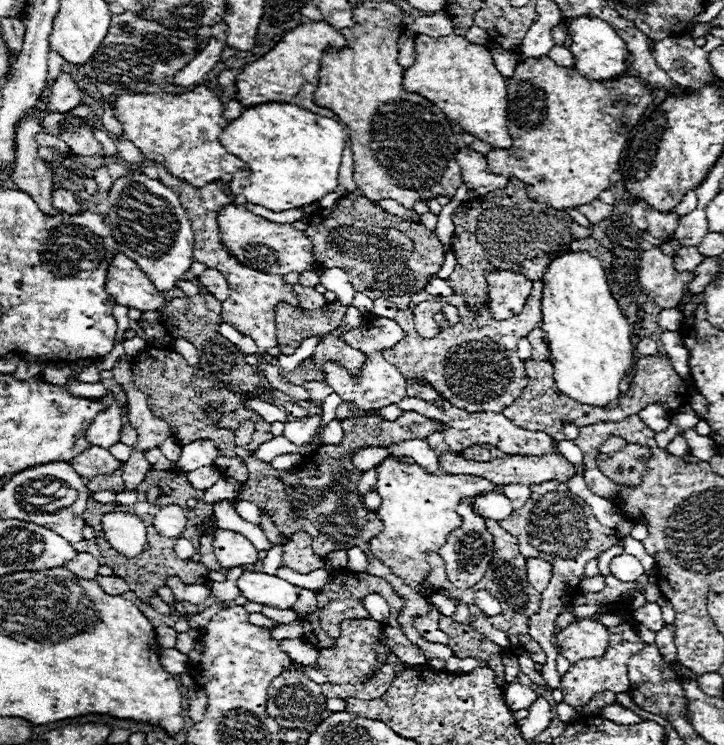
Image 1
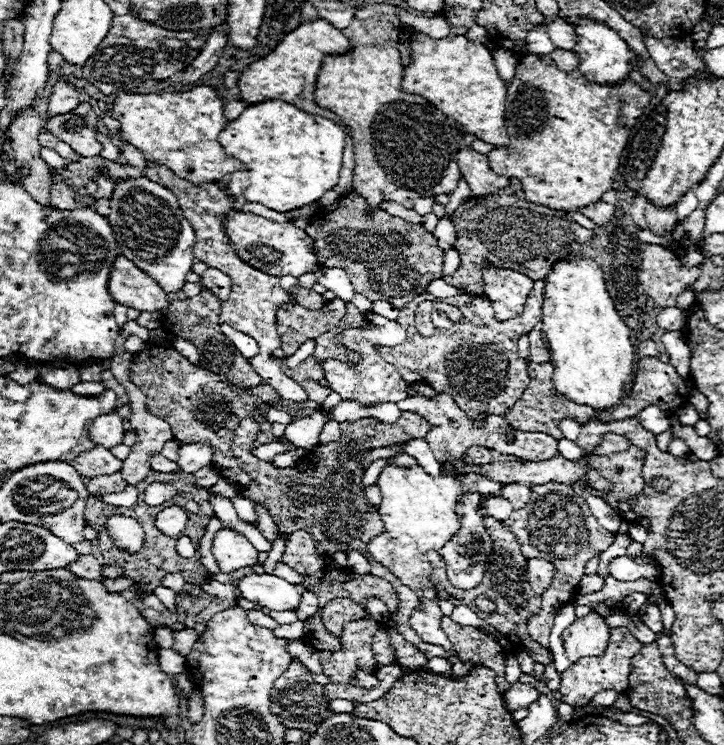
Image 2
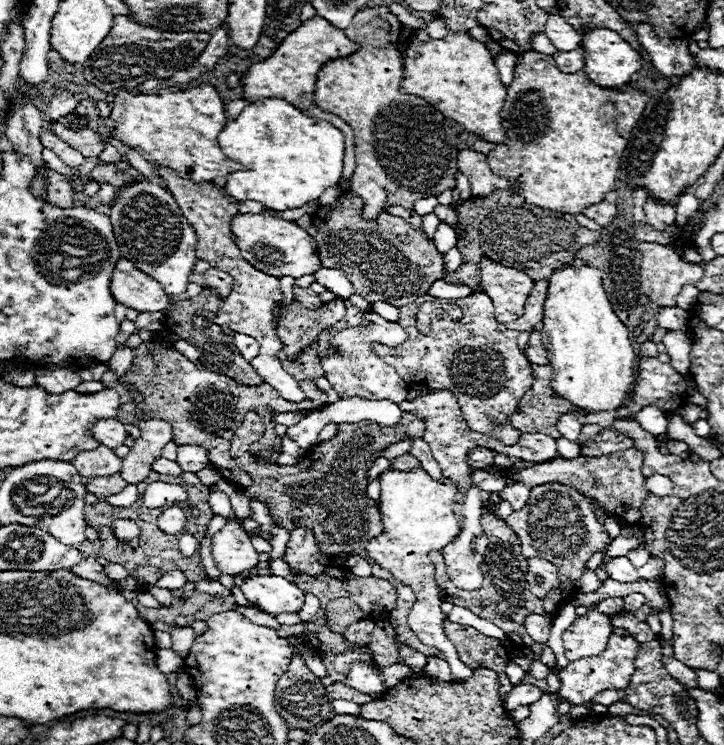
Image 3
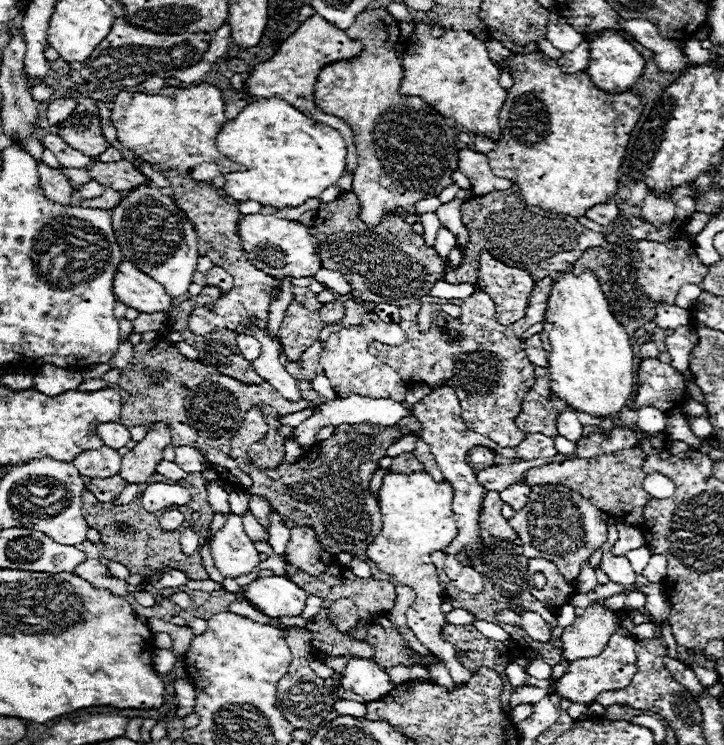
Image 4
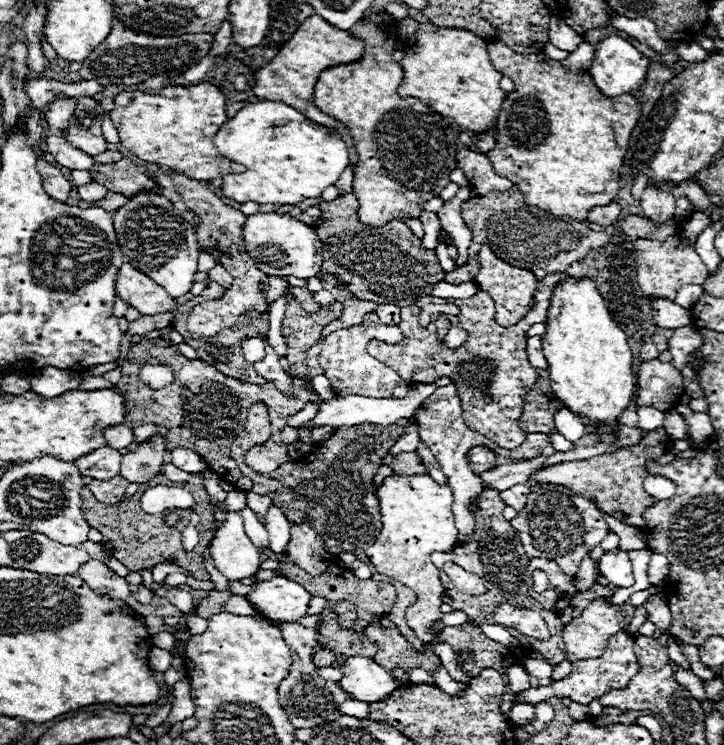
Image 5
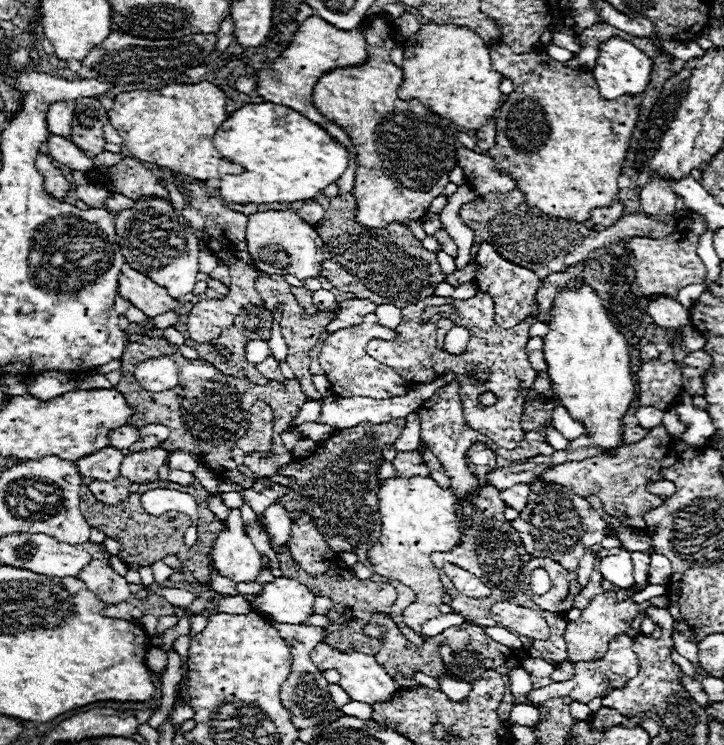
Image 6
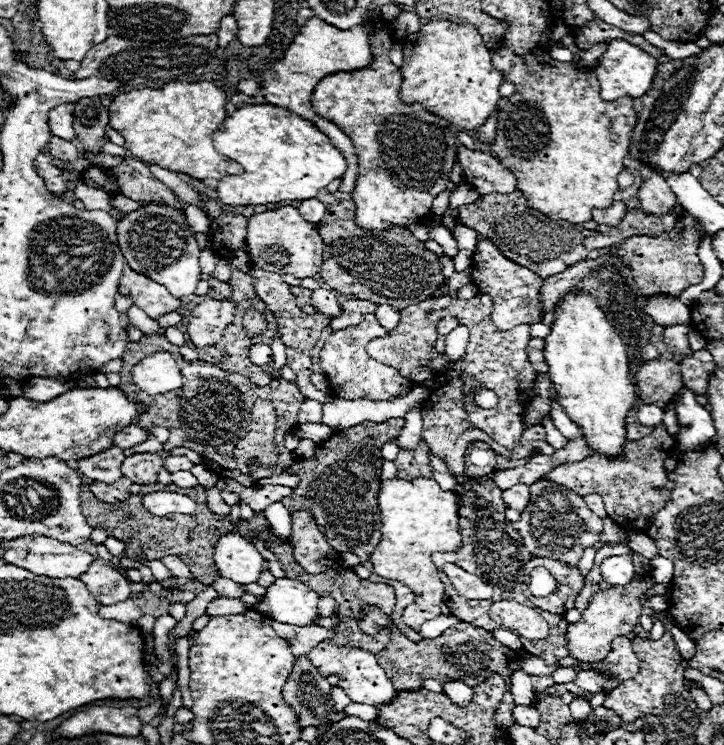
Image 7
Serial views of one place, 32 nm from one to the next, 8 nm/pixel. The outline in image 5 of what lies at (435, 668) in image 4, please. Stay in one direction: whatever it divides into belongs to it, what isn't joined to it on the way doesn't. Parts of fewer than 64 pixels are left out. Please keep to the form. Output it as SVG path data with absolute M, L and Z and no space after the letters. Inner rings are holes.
M438 666L438 670L434 672L434 682L446 692L446 694L456 694L456 692L460 692L460 690L464 690L466 688L466 684L462 684L462 682L454 682L452 678L450 678L450 674L448 674L448 670L444 668L444 666Z

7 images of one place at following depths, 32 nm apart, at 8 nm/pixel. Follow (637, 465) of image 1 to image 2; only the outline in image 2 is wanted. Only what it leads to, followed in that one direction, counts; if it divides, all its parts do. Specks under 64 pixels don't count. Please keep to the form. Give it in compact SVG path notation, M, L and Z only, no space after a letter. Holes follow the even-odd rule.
M630 446L624 452L614 452L614 454L606 454L606 456L594 456L590 460L590 464L606 478L614 484L614 488L610 490L610 494L602 496L598 492L594 492L590 486L588 490L600 498L604 498L612 508L618 510L618 514L624 520L634 522L636 514L630 510L628 498L642 490L644 480L642 480L642 464L644 464L644 450Z

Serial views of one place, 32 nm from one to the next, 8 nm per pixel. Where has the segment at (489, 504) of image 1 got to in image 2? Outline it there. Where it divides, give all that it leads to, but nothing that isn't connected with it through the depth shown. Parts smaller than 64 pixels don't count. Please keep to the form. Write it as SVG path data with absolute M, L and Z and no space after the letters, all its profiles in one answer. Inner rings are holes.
M488 494L486 498L480 500L480 512L482 512L482 516L492 516L492 518L504 520L504 518L508 518L514 512L514 508L512 508L512 504L506 498Z

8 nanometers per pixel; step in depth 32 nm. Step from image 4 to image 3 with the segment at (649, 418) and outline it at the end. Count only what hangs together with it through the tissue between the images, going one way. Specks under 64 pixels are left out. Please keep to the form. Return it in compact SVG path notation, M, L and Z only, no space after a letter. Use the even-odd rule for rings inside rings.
M646 406L646 408L642 408L642 410L636 414L636 420L638 420L638 424L640 424L646 432L650 432L650 434L654 434L654 436L664 434L664 432L668 430L668 416L666 416L666 412L662 412L662 410L656 408L656 406Z

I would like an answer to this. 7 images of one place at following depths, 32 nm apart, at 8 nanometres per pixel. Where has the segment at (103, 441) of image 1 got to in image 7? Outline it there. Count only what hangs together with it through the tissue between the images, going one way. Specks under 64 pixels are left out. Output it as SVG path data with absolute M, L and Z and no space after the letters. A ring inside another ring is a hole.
M126 426L122 430L118 430L118 434L114 434L114 446L118 448L132 448L134 444L146 440L146 432L140 426Z

